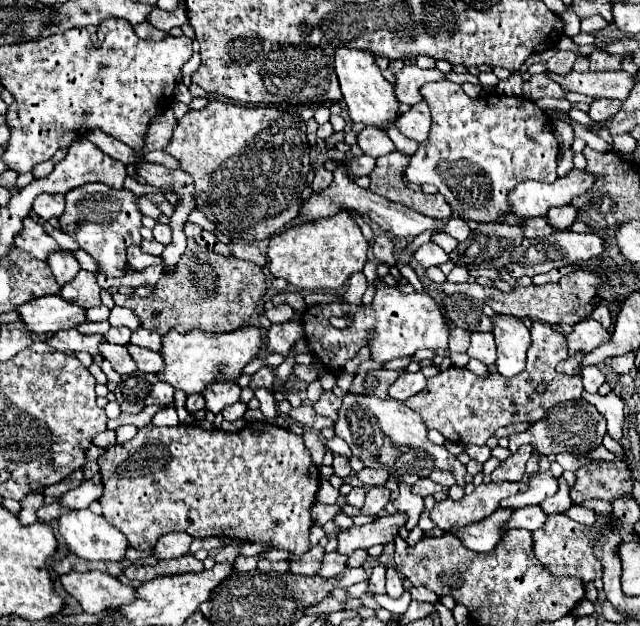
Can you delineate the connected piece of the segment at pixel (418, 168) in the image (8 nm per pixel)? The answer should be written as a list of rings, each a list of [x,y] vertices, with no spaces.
[[[447,79],[437,83],[425,83],[421,95],[427,101],[433,117],[429,139],[419,145],[411,157],[411,165],[405,171],[405,177],[413,185],[433,183],[445,201],[451,205],[453,213],[465,221],[477,223],[501,223],[501,217],[513,215],[507,193],[513,191],[521,181],[539,179],[555,181],[557,179],[557,155],[559,143],[553,135],[553,125],[547,119],[545,111],[537,107],[535,101],[527,97],[507,97],[501,93],[489,93],[481,97],[469,97],[461,85]]]

